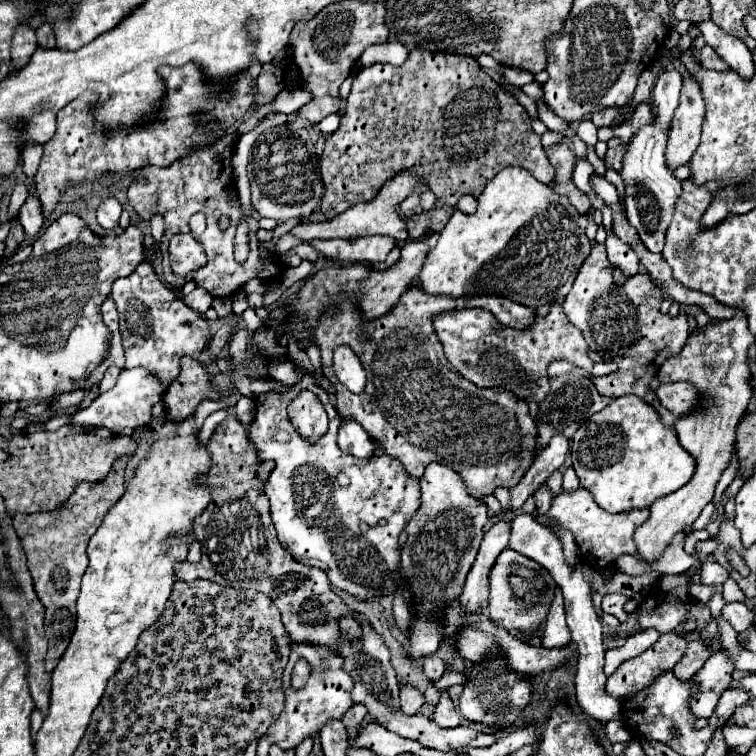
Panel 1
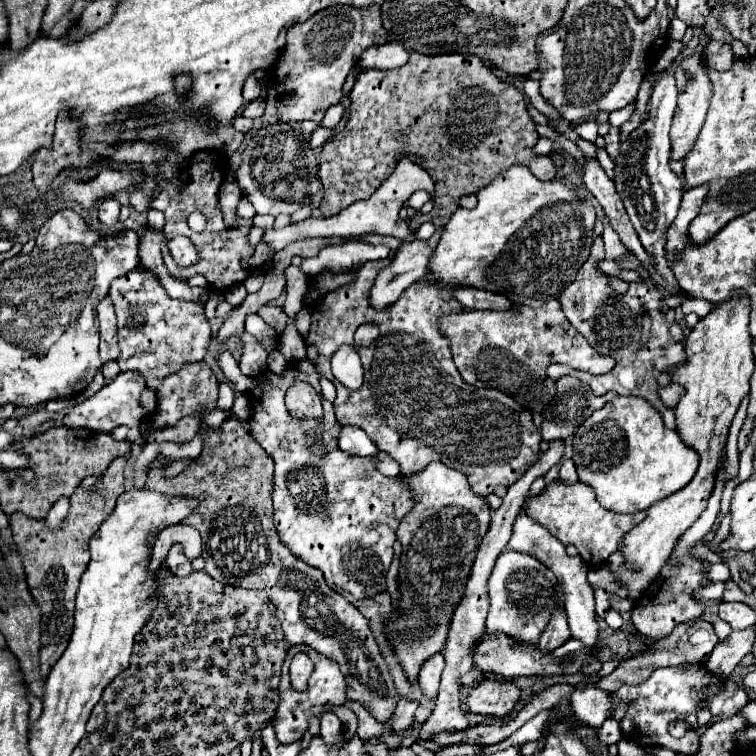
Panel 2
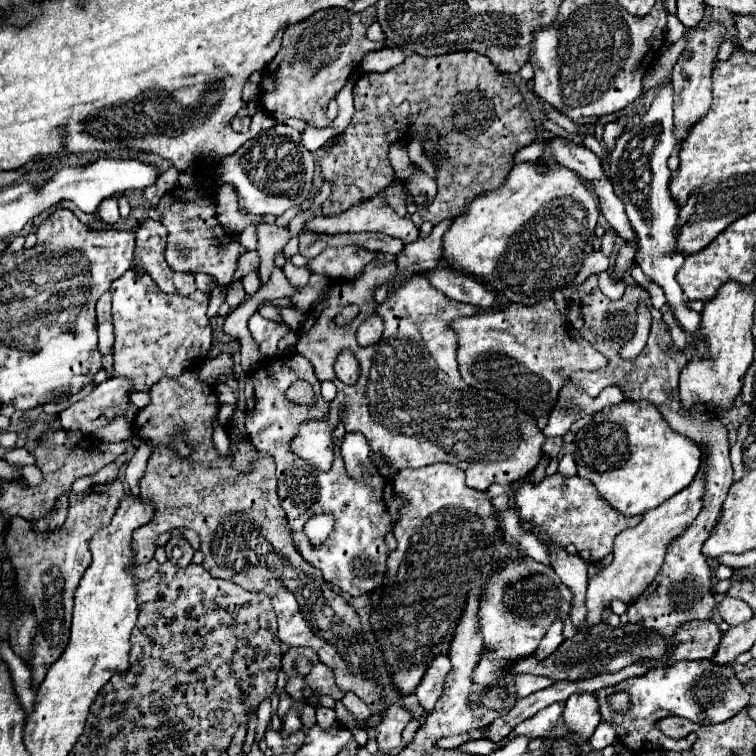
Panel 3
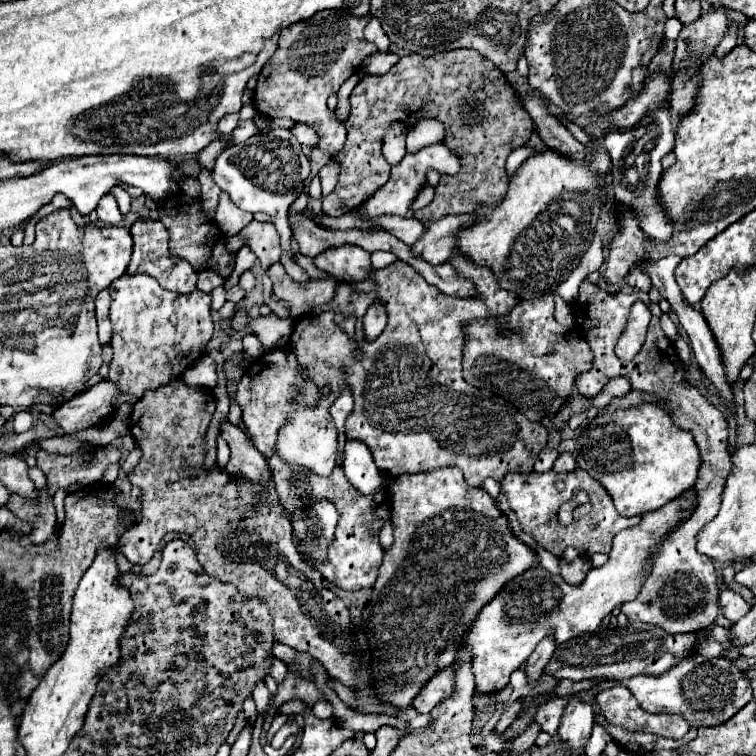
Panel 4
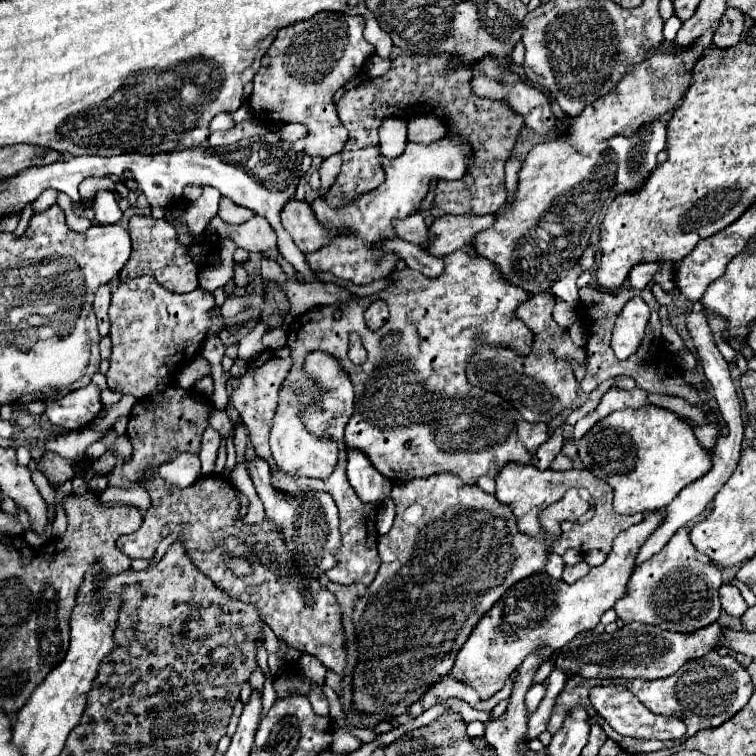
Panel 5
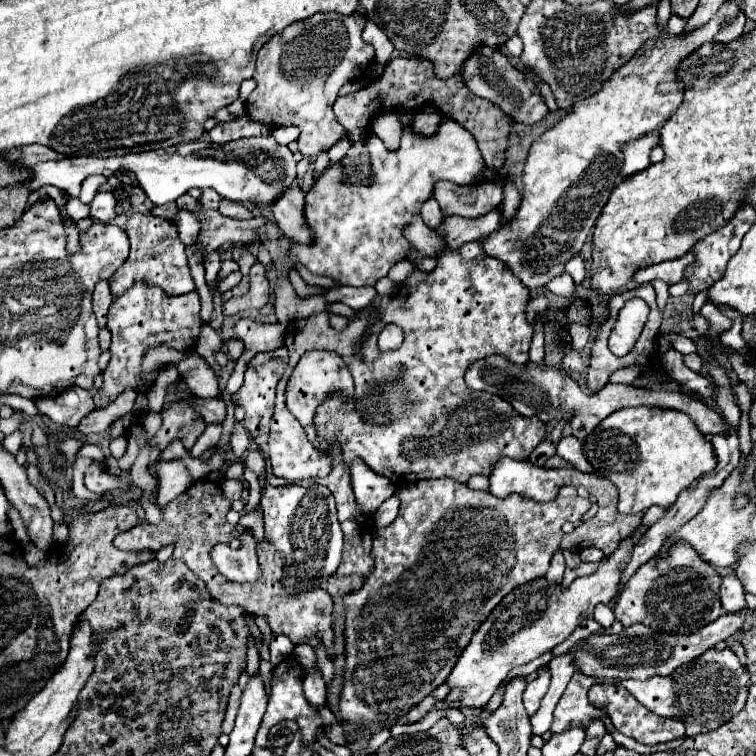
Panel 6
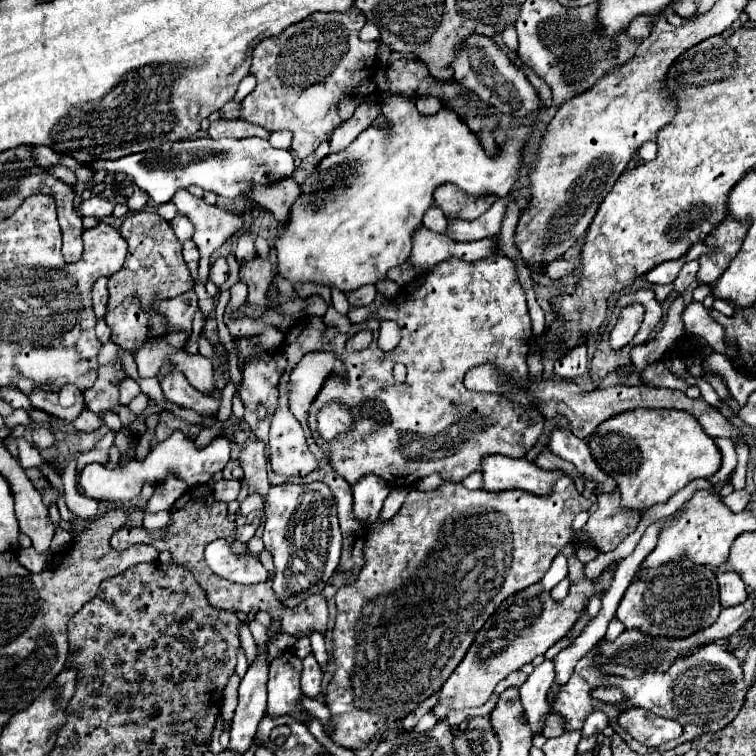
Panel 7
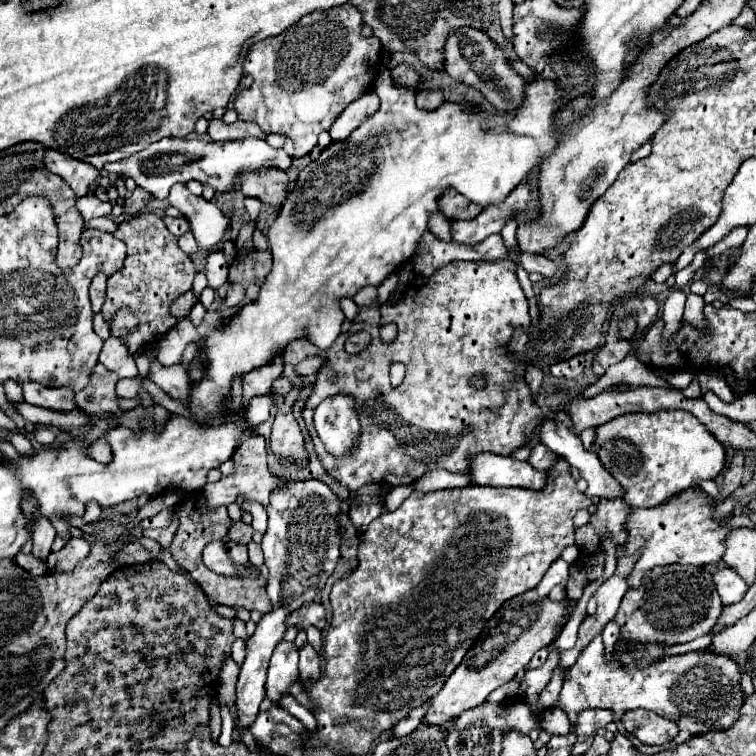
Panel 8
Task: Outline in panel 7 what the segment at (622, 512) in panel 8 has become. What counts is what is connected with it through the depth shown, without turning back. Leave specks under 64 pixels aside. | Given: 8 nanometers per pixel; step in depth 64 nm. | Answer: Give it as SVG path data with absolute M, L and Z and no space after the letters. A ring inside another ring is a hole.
M620 492L602 494L602 508L598 508L584 530L594 540L600 552L612 552L628 534L636 530L640 522L640 512L624 510L620 506Z

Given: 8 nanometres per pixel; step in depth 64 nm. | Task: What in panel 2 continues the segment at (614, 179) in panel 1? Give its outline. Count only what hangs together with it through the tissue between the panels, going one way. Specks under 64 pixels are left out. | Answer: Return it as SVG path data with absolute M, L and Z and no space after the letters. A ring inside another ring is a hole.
M597 148L597 160L600 162L602 168L604 168L606 174L608 174L608 177L613 180L615 164L605 149Z

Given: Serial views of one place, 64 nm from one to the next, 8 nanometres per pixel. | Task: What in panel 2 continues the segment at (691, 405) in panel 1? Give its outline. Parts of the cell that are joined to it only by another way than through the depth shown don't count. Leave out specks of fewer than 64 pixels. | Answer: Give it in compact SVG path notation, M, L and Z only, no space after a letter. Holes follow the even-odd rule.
M670 384L670 386L664 386L660 388L660 398L666 406L676 406L678 404L678 398L684 394L684 388L680 388L680 384Z

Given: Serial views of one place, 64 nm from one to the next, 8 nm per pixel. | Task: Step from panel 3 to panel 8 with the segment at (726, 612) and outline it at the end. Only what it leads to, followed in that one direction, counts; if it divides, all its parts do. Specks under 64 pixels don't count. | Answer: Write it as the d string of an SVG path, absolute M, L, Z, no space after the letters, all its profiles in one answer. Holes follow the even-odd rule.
M716 568L714 584L724 606L740 602L744 598L744 592L748 590L746 582L732 568Z

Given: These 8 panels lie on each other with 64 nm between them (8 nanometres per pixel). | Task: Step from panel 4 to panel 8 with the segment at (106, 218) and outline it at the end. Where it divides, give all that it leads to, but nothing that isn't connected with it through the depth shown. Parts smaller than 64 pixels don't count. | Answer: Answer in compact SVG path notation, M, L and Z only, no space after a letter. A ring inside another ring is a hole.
M86 194L86 196L78 198L76 208L78 208L78 212L82 214L84 222L90 222L92 218L108 216L110 210L112 210L112 204L110 204L110 202L102 202L102 200L98 200L94 194Z

